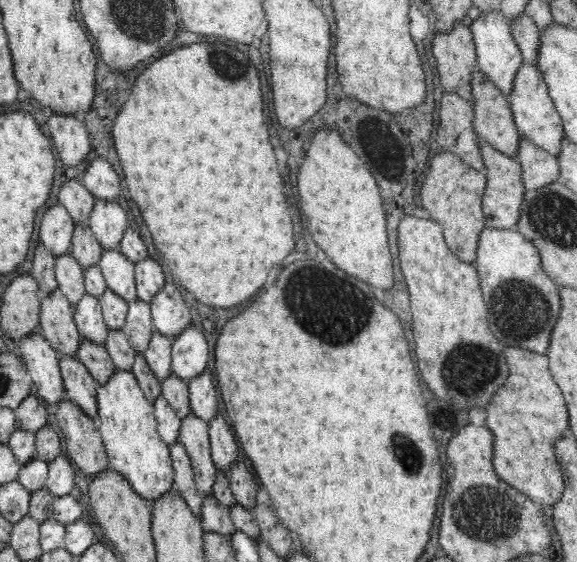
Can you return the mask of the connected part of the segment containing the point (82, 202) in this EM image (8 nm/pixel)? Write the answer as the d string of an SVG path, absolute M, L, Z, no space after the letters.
M81 179L67 180L62 184L57 197L57 201L67 209L75 225L77 223L88 223L96 199L85 188Z

